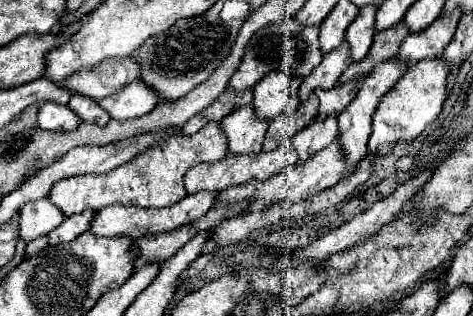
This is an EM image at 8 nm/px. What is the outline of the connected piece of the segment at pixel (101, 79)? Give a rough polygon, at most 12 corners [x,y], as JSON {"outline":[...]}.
{"outline":[[131,57],[75,73],[61,87],[93,101],[137,77]]}

